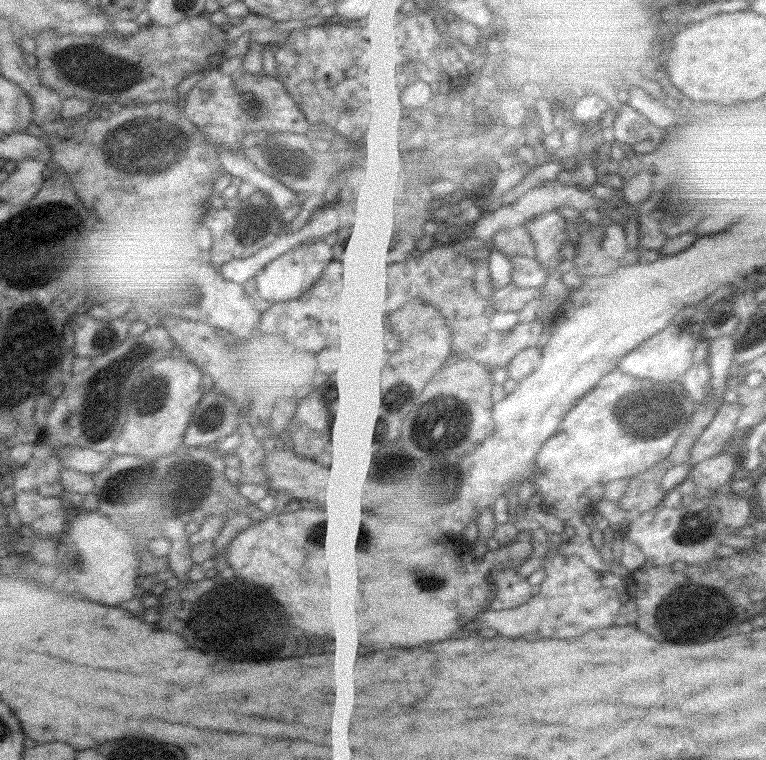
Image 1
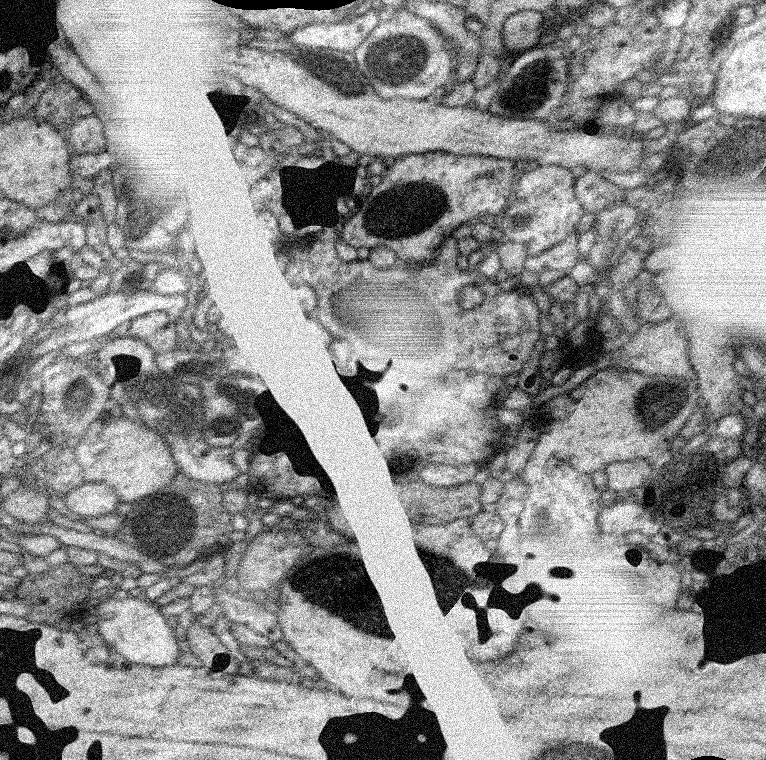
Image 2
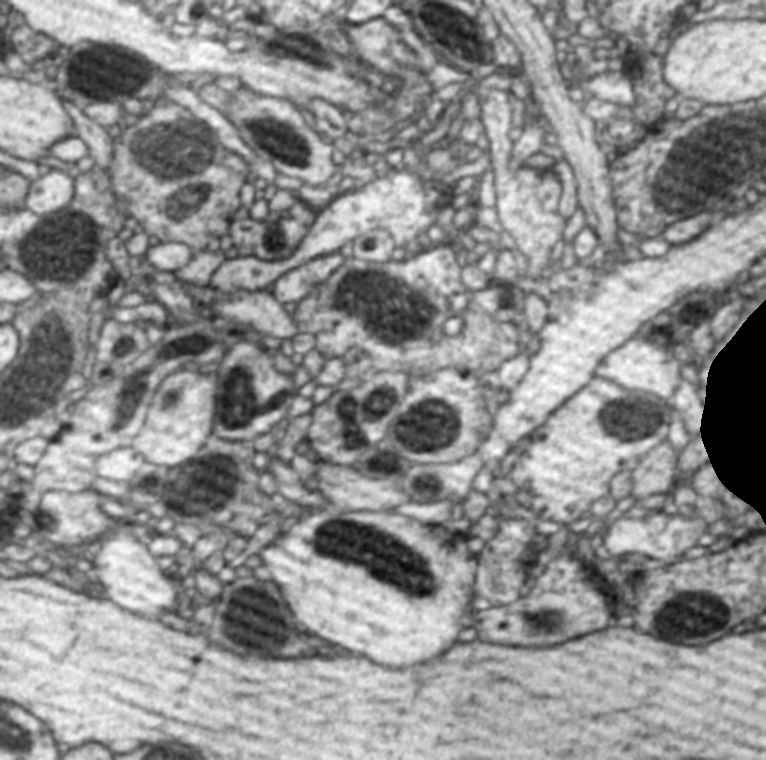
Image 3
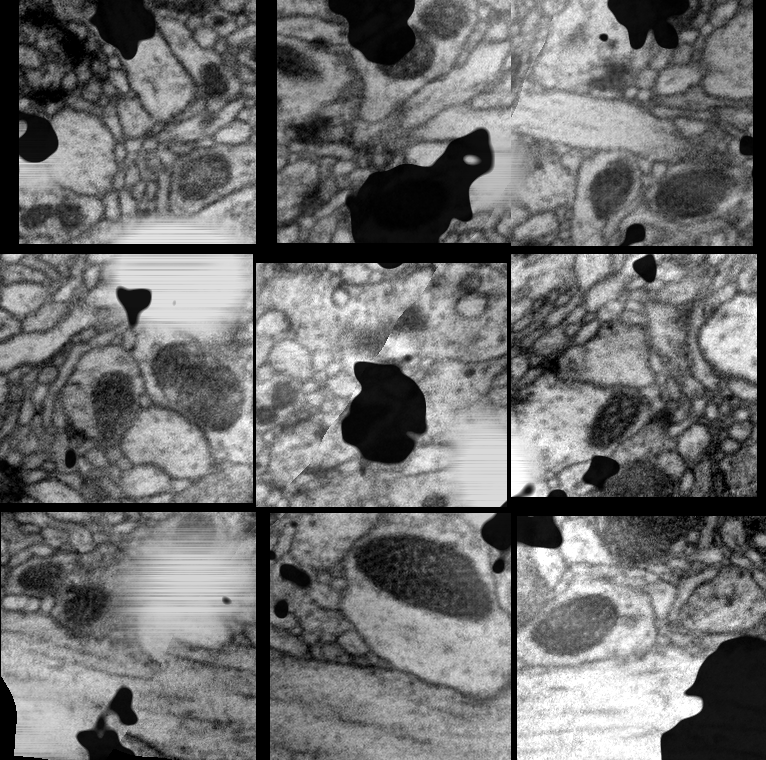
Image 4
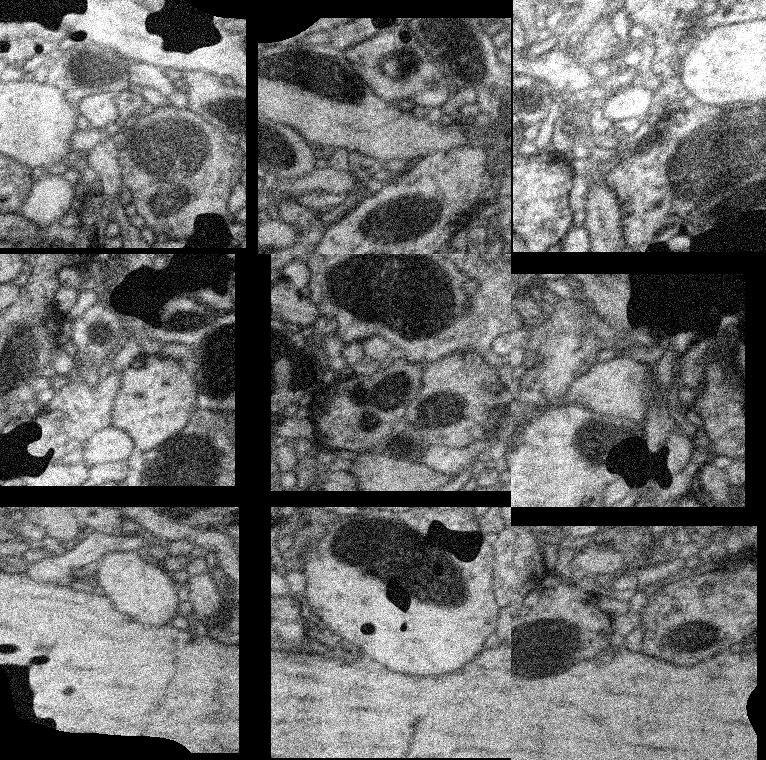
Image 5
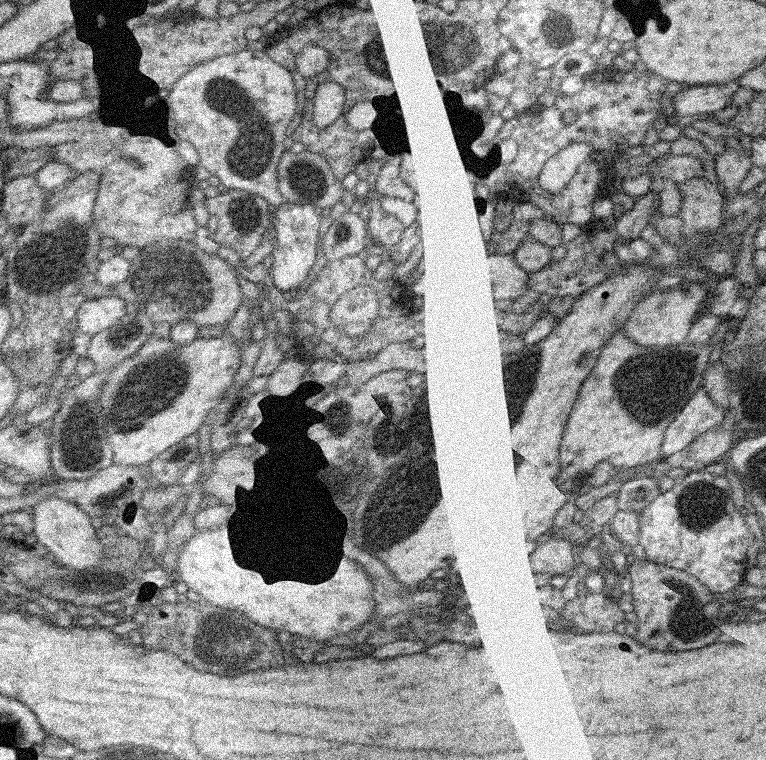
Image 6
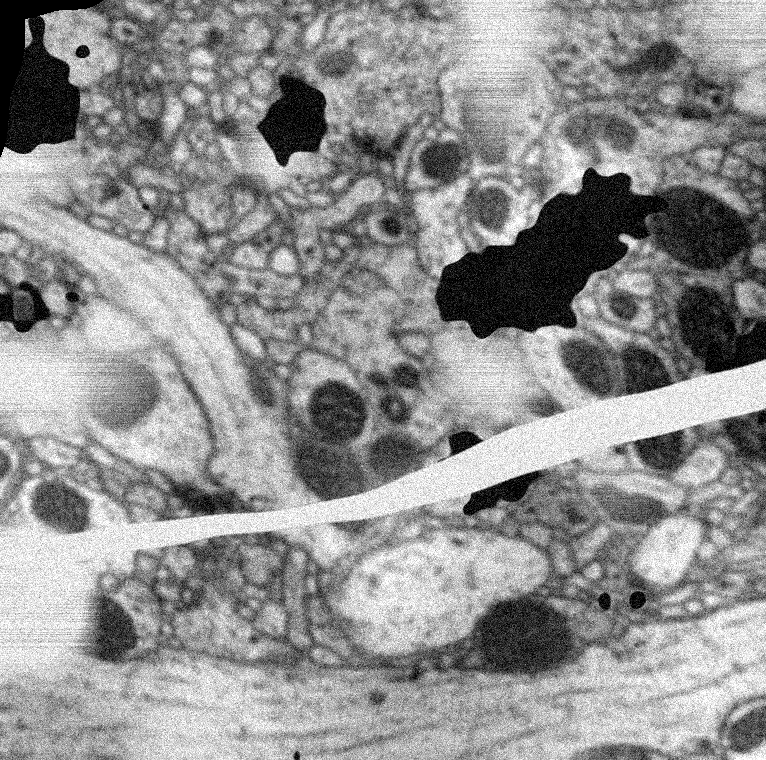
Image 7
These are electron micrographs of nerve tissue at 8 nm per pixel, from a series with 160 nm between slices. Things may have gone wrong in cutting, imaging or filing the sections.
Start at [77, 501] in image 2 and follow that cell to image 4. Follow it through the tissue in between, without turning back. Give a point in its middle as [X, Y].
[142, 481]

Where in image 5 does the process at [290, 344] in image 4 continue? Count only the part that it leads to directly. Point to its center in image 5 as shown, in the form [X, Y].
[289, 305]

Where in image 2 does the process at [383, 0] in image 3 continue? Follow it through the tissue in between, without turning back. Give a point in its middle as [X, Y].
[348, 37]

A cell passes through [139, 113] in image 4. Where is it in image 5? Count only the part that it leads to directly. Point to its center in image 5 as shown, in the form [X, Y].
[100, 109]

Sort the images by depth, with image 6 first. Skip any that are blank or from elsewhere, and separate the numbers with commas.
6, 7, 1, 3, 5, 2, 4

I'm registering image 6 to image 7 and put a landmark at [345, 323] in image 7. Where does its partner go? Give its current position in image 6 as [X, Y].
[378, 336]

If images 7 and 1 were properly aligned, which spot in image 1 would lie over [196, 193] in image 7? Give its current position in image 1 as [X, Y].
[583, 206]

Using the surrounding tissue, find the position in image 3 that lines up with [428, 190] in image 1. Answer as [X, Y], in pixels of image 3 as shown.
[414, 190]

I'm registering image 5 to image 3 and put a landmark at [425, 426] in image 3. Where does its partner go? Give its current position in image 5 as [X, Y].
[440, 409]

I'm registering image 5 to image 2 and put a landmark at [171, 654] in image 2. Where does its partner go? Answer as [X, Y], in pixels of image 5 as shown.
[183, 624]

